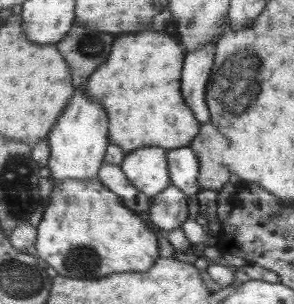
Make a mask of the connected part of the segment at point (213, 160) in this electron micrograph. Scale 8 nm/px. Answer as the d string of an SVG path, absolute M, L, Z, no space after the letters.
M211 122L201 123L198 136L189 144L200 163L197 183L201 190L218 191L230 180L232 173L222 163L223 153L229 146L229 138L218 132Z

